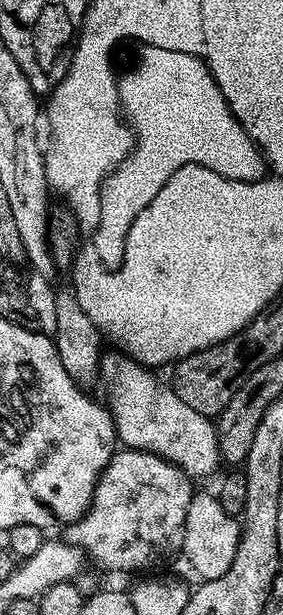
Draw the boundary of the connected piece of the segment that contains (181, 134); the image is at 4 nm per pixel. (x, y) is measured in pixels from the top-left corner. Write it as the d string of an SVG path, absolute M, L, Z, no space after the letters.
M149 43L139 44L135 49L137 51L132 64L118 75L120 106L132 129L134 146L126 161L100 185L100 224L90 239L94 249L98 249L102 265L109 269L122 265L130 225L134 225L138 213L142 213L142 209L146 209L146 205L150 205L150 201L158 197L162 185L166 185L166 181L170 181L170 177L174 177L178 169L186 165L198 165L227 179L243 183L255 183L266 174L264 154L234 117L228 99L222 97L222 89L218 89L210 69L202 60L190 53L158 49Z

